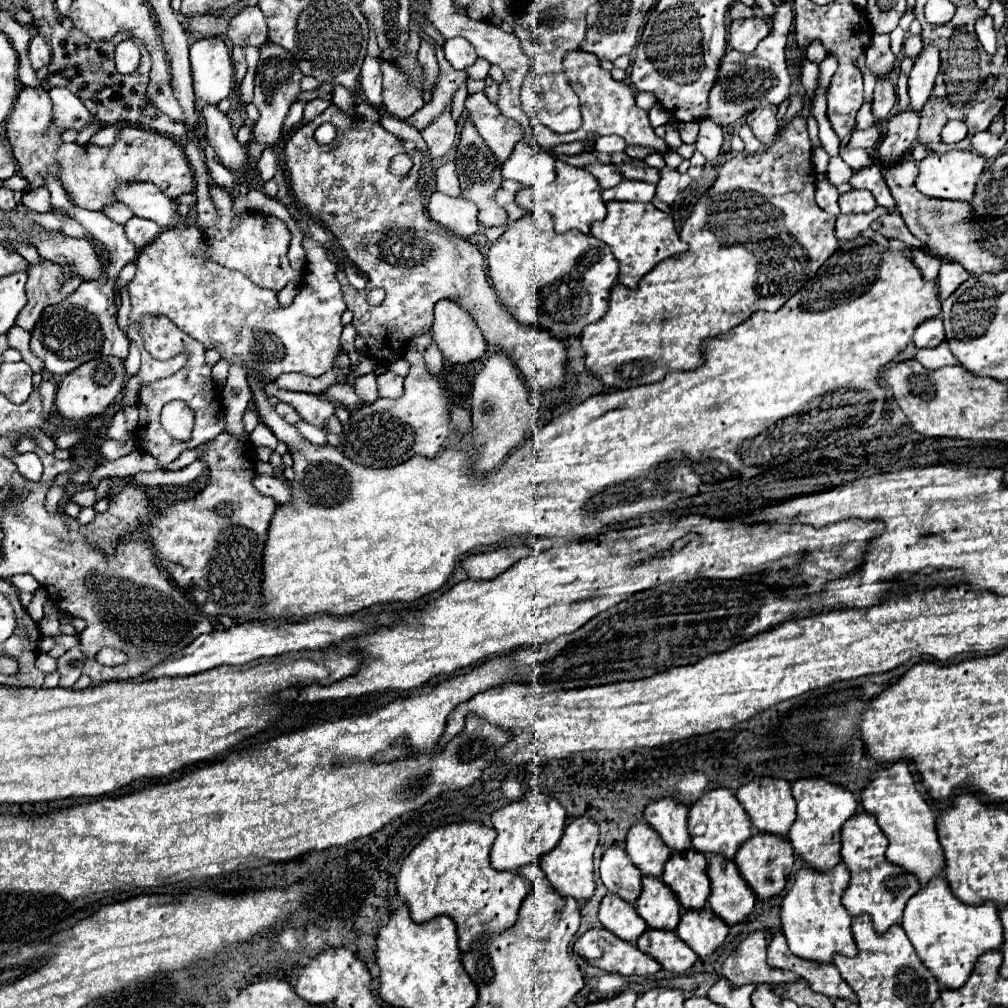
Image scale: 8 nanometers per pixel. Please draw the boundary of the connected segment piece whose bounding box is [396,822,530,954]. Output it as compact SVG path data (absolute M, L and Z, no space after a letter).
M464 822L464 824L448 824L430 832L402 862L396 888L400 900L408 906L410 918L416 924L424 924L436 916L450 916L458 928L460 950L466 954L472 948L472 942L480 936L494 938L504 930L512 928L518 920L518 910L522 906L524 896L528 894L530 886L524 882L522 876L516 872L496 872L490 866L490 848L494 842L494 828L488 828L478 822Z

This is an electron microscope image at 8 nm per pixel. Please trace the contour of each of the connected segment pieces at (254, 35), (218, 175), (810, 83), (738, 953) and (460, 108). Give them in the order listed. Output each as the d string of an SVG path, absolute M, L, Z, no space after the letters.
M246 8L238 16L230 20L228 28L228 40L236 46L254 46L260 48L266 38L266 20L260 8Z
M210 144L205 149L205 157L210 176L214 183L228 190L234 190L237 187L235 174L227 168L224 168L222 164L217 163L217 160L215 160L215 150Z
M804 56L798 62L800 62L802 86L806 88L808 96L814 96L814 90L816 90L816 84L818 84L818 68L814 64L810 64L810 62L804 62Z
M754 932L750 934L740 946L734 950L734 954L724 962L722 976L732 984L732 986L744 986L744 984L792 984L798 980L796 974L784 972L778 968L770 968L766 964L766 934L764 932Z
M464 83L454 95L452 101L452 118L457 121L465 110L465 100L468 96L467 83Z

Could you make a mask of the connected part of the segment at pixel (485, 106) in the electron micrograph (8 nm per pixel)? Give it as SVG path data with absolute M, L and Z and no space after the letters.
M484 92L472 94L466 100L466 110L472 116L484 142L490 146L500 164L508 160L514 146L524 138L524 130L518 122L506 118L496 104L492 104Z

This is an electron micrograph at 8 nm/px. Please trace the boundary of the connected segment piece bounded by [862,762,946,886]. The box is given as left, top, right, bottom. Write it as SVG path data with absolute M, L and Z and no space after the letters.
M894 762L878 772L878 776L862 792L862 806L866 812L876 816L878 826L890 840L890 846L886 850L888 862L916 876L920 886L926 886L932 878L940 876L946 870L944 850L938 842L936 832L936 814L914 788L914 780L906 762Z

